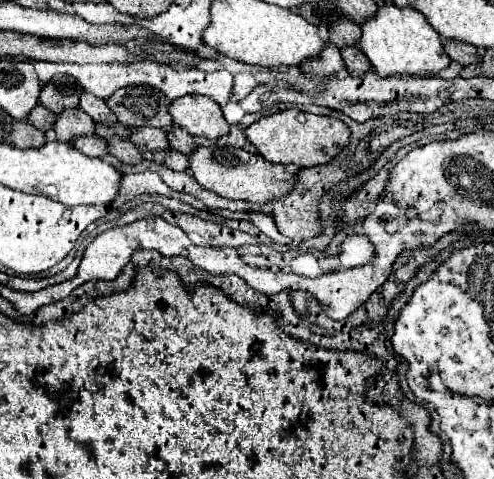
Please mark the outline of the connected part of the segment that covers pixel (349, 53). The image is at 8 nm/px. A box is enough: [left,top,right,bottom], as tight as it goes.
[341,46,371,76]

